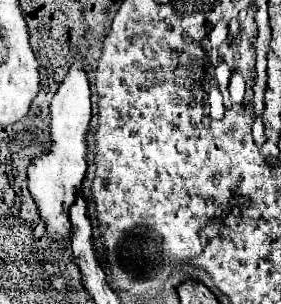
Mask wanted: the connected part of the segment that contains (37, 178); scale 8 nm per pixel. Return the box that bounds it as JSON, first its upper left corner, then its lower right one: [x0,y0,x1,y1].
[28,52,92,244]

